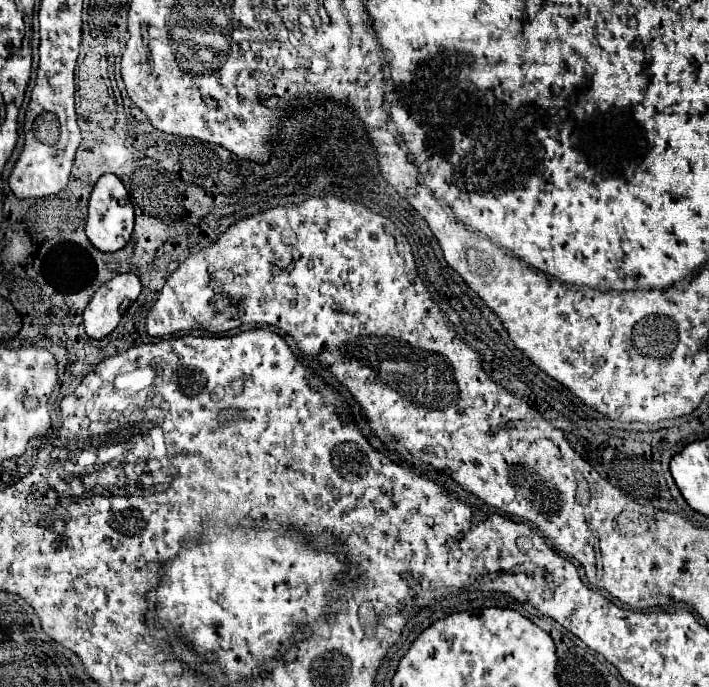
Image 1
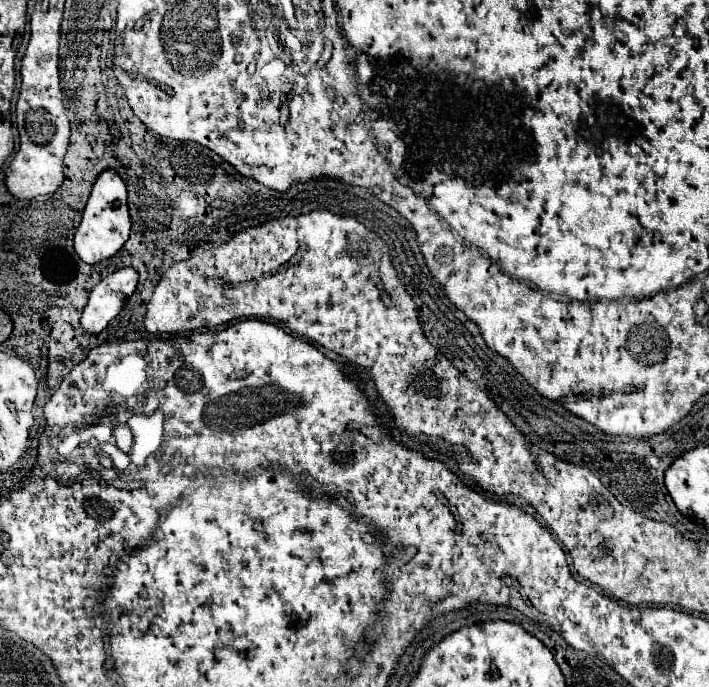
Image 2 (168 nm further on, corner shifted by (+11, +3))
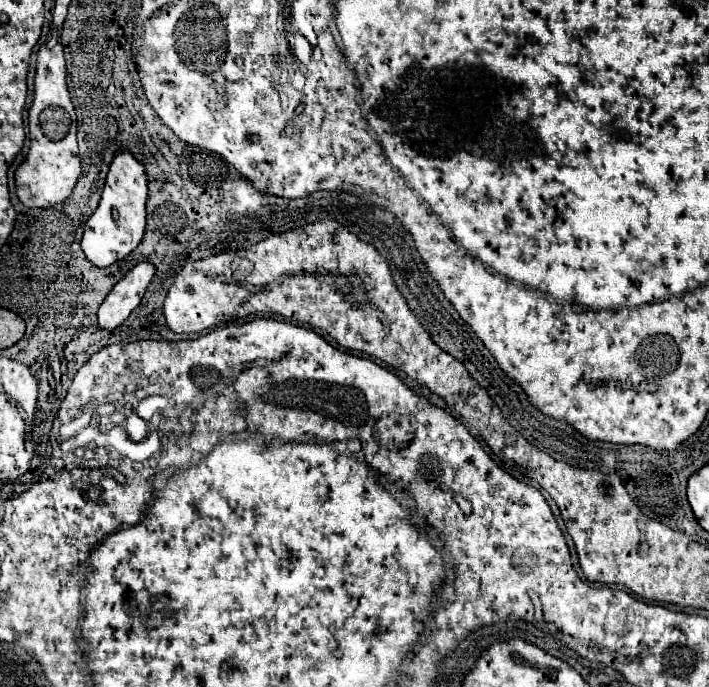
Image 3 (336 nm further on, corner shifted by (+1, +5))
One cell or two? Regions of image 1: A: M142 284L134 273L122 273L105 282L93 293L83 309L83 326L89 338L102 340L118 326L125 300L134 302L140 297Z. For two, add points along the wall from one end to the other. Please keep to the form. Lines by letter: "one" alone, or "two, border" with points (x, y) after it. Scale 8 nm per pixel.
A: one

